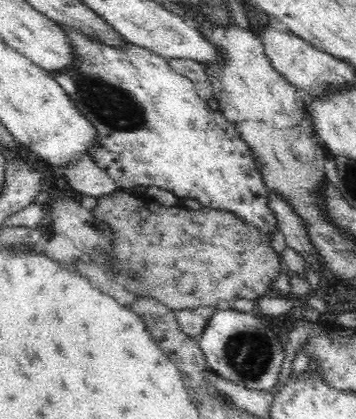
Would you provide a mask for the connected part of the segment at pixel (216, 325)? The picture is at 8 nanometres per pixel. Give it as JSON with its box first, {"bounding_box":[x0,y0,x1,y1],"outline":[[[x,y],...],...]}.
{"bounding_box":[198,309,285,390],"outline":[[[216,309],[198,341],[215,376],[256,390],[271,390],[276,384],[285,350],[274,324],[266,317],[256,312]]]}

